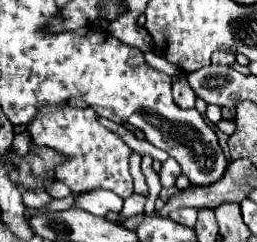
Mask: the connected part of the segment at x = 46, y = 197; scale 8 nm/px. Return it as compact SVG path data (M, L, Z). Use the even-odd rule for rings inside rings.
M36 190L36 194L24 192L24 204L26 204L28 208L44 208L44 206L48 206L52 200L54 200L54 198L52 198L46 190Z

